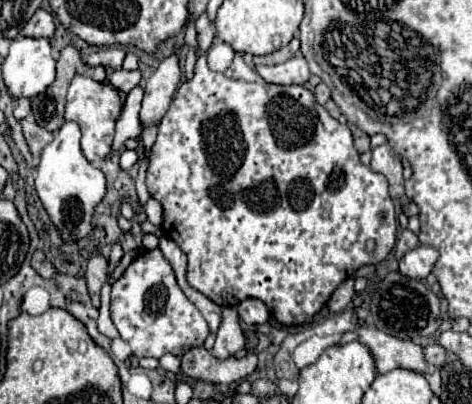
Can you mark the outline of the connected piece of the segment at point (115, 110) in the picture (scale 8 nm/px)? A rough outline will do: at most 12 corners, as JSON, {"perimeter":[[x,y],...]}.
{"perimeter":[[75,75],[65,119],[93,163],[111,151],[123,101],[111,83]]}

